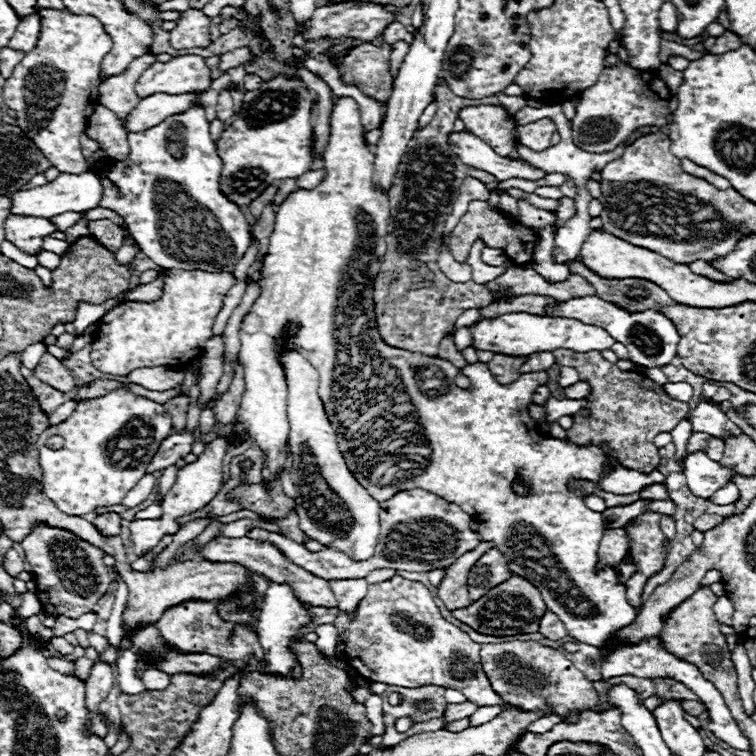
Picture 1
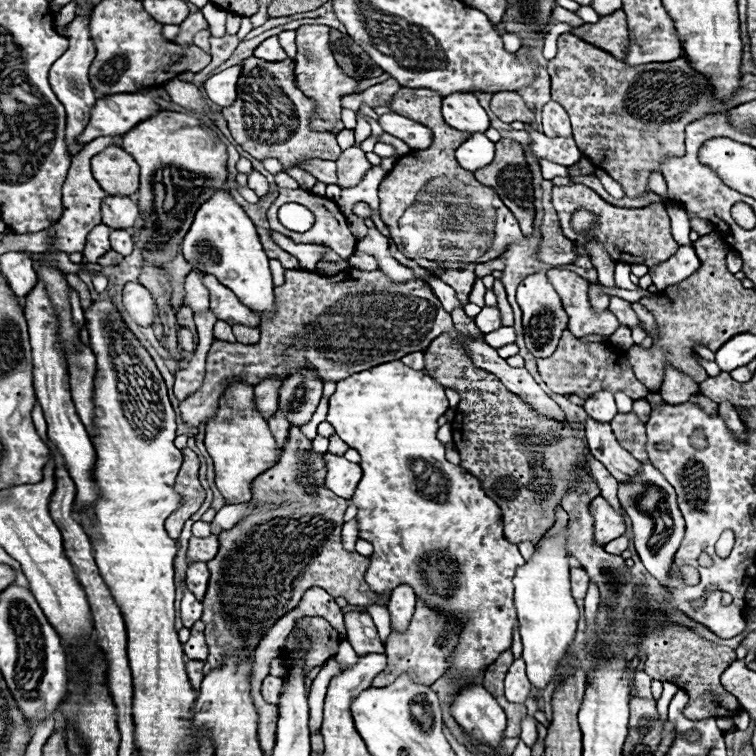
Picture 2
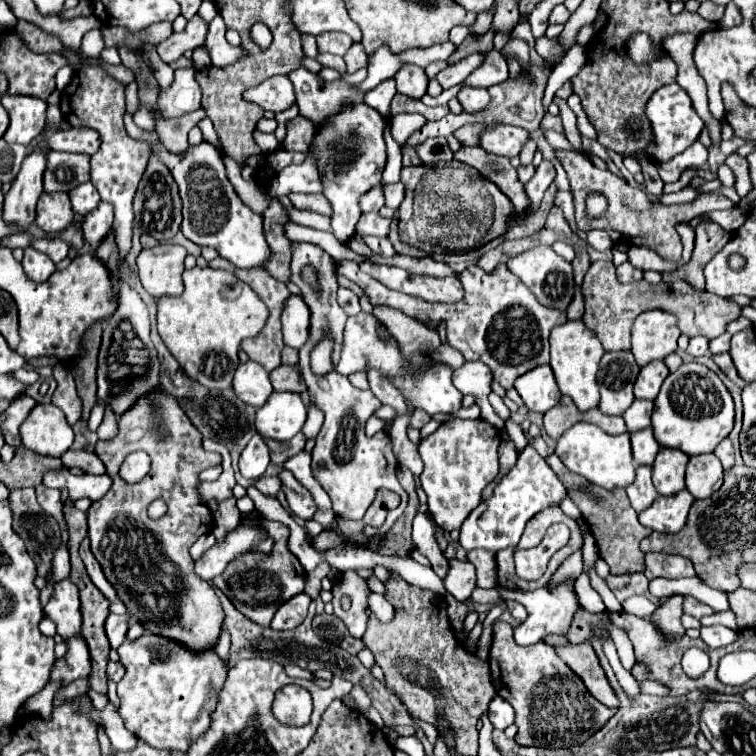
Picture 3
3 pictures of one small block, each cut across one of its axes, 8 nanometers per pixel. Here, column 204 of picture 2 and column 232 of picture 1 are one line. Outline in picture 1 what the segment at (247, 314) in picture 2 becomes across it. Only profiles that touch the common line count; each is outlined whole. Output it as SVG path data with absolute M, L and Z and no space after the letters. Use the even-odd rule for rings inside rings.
M168 270L162 300L154 304L124 302L100 320L92 342L92 364L100 372L116 376L126 376L142 366L188 364L212 338L212 324L232 284L236 284L236 278L230 272L212 274L202 270Z

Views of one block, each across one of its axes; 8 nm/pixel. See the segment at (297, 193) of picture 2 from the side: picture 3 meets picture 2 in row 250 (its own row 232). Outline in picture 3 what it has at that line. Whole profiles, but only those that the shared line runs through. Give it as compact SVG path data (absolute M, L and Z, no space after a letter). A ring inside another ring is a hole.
M358 104L358 108L346 108L340 112L322 132L316 132L312 148L318 148L318 166L322 168L322 180L326 180L324 196L330 200L334 216L332 228L340 242L348 242L354 236L356 222L360 218L358 200L362 192L380 184L382 170L386 166L386 144L384 144L386 120L368 104Z

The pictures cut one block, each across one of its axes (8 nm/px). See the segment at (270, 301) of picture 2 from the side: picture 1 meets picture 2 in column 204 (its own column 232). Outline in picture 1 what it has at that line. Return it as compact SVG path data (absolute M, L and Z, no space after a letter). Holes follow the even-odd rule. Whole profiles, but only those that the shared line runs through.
M200 104L182 114L166 118L162 124L128 134L130 154L126 160L104 166L104 172L96 172L104 184L104 196L100 206L112 208L122 214L130 226L130 234L140 244L140 250L152 258L158 266L170 270L204 270L204 272L234 272L238 260L250 246L252 234L244 212L230 202L220 190L222 160L214 148L208 132L208 120Z

